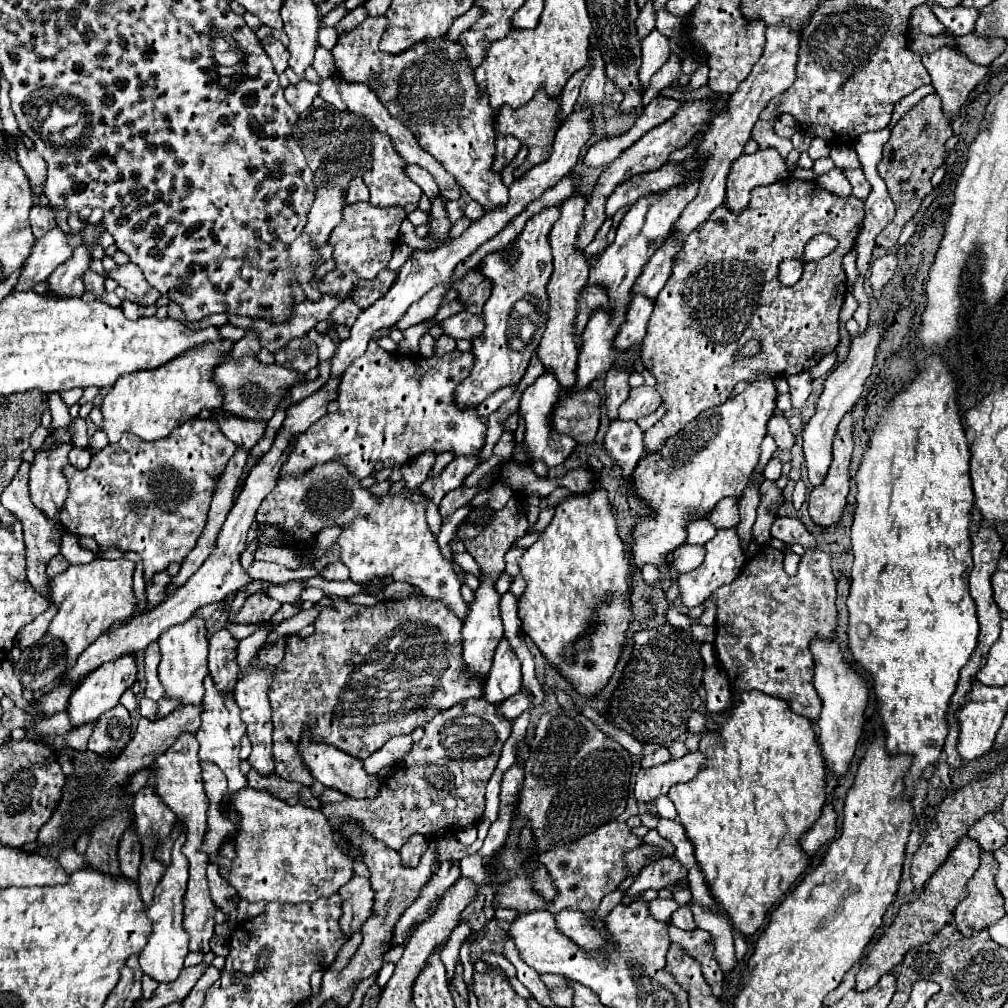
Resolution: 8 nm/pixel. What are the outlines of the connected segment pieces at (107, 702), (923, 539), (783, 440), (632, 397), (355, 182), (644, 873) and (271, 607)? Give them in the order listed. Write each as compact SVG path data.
M125 654L125 658L117 658L113 662L101 664L97 670L93 670L89 674L89 678L85 678L85 682L81 682L81 686L73 692L73 698L69 698L67 714L69 714L73 728L79 728L87 722L93 722L103 712L117 706L121 694L135 682L135 674L137 674L137 666L135 666L135 660L133 660L133 654Z
M931 356L927 360L925 370L903 390L899 392L893 402L887 406L887 410L879 416L877 426L873 428L871 444L867 452L863 454L863 462L857 472L857 508L855 508L855 520L851 526L851 548L853 548L853 572L851 572L851 590L847 598L847 610L849 610L849 650L855 658L855 662L873 678L873 692L877 700L877 712L883 724L883 730L887 732L887 752L889 754L907 754L911 756L911 768L905 774L905 792L903 796L909 800L915 784L923 778L925 770L929 766L935 766L941 758L945 738L949 734L947 726L947 712L951 706L951 696L957 690L959 670L969 662L979 636L979 624L975 616L975 602L969 596L969 570L973 570L971 560L971 540L969 540L969 510L973 506L973 490L971 490L971 478L969 478L969 446L965 440L965 432L961 426L961 418L957 412L955 402L955 390L957 380L947 370L943 360L939 356Z
M781 414L771 416L767 430L769 430L769 434L773 436L773 440L775 440L775 444L777 444L779 448L791 450L791 446L795 444L793 434L791 434L791 430L789 430L789 424L787 424L787 418L785 418L785 416L781 416Z
M651 386L631 388L629 398L619 406L619 420L639 420L655 412L661 404L661 396Z
M355 176L349 182L349 188L345 192L345 202L353 204L353 202L361 202L361 200L369 200L369 190L367 190L365 182L359 176Z
M663 858L655 864L649 864L647 868L643 868L625 894L635 896L645 890L661 890L661 888L669 886L671 882L685 878L685 876L687 876L687 870L681 866L681 862L677 858Z
M257 592L247 596L245 606L241 608L241 612L233 618L233 622L239 624L255 624L255 622L263 622L263 620L271 620L273 614L281 608L281 602L273 600L271 596L267 596L265 592Z

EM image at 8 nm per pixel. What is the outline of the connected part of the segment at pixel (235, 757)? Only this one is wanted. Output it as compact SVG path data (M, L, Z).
M213 676L205 678L205 698L203 698L203 712L201 712L201 728L195 734L197 742L201 744L199 748L199 758L213 762L219 766L219 770L227 776L227 796L233 796L235 792L239 792L241 788L247 786L247 778L243 776L243 772L239 770L239 740L245 734L245 724L241 722L241 714L237 710L237 702L235 702L235 694L233 692L221 692L215 686Z

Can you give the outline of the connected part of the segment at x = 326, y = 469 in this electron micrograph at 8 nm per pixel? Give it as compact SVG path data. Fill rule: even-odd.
M339 462L317 466L299 480L279 478L273 492L259 506L255 518L259 524L279 524L283 528L281 538L261 538L261 544L281 544L283 540L301 540L307 544L321 528L341 524L345 526L337 540L341 544L341 562L349 568L353 582L367 584L375 578L391 576L397 582L419 586L427 598L443 602L461 620L465 620L469 612L469 604L461 596L461 582L457 580L453 566L441 556L437 538L429 530L425 506L411 504L407 492L387 494L377 500L369 494L369 490L363 490L359 480L353 478ZM433 546L435 562L421 562Z

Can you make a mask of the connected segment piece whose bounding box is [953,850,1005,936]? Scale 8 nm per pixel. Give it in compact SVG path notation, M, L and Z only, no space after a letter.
M985 850L979 858L979 868L967 882L967 896L957 904L953 912L955 926L965 936L987 928L989 922L995 922L1001 918L1001 914L1005 914L1001 892L995 886L997 860L993 858L993 852Z

